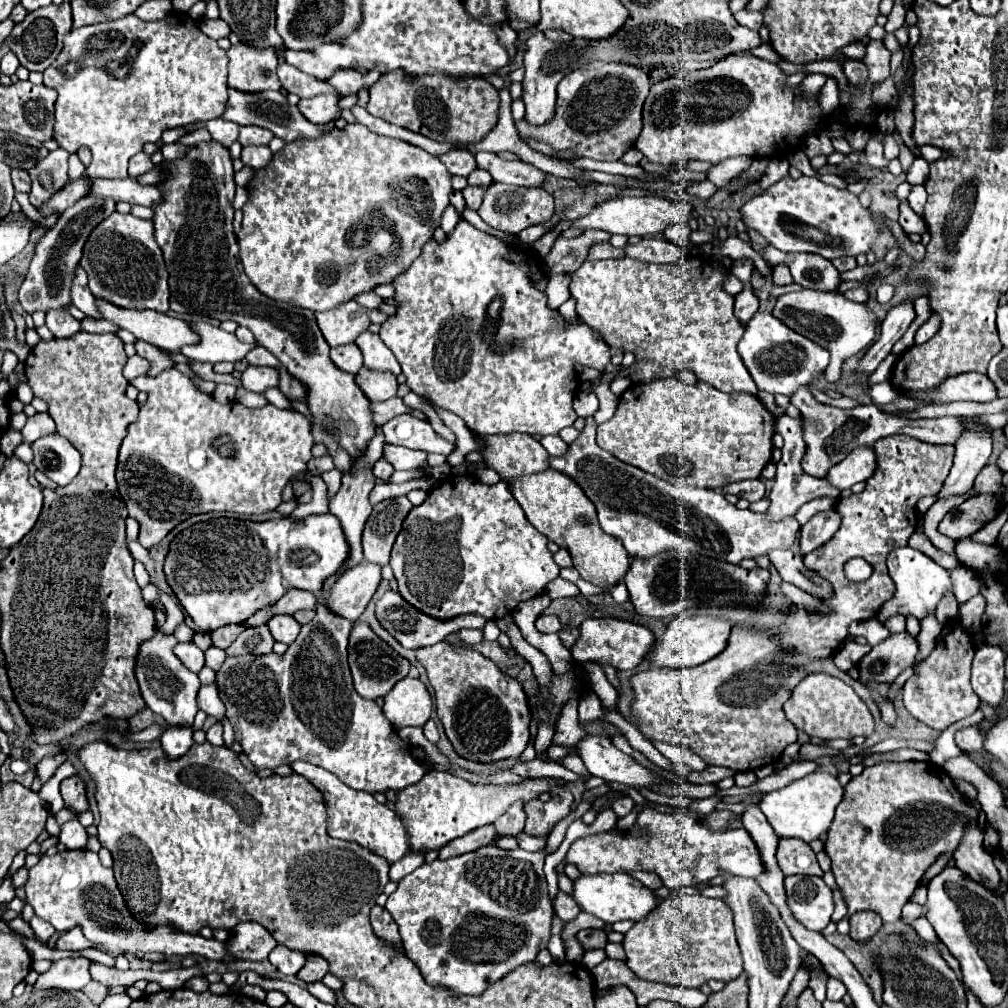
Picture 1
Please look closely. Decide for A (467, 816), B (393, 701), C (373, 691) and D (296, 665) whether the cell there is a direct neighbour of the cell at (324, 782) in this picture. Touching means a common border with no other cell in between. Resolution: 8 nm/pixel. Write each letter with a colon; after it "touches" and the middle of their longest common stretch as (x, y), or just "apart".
A: touches (406, 833)
B: apart
C: apart
D: touches (333, 775)

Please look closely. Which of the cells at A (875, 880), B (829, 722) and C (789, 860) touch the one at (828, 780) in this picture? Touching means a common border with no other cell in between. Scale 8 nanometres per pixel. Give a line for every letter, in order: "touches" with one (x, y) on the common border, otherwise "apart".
A: touches (835, 809)
B: apart
C: touches (794, 837)

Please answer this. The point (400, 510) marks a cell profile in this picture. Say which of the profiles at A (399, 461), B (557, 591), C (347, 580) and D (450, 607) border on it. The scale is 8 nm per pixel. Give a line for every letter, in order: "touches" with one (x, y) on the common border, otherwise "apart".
A: apart
B: apart
C: touches (373, 563)
D: touches (397, 534)

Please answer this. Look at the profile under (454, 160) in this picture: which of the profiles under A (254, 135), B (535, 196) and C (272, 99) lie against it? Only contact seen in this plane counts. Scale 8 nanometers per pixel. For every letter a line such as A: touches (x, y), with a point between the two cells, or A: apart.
A: apart
B: apart
C: apart

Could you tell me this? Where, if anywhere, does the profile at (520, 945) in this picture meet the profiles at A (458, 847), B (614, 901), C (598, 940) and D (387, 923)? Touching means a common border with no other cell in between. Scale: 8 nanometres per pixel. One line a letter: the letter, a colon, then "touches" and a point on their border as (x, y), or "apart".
A: touches (465, 853)
B: apart
C: apart
D: touches (395, 923)

